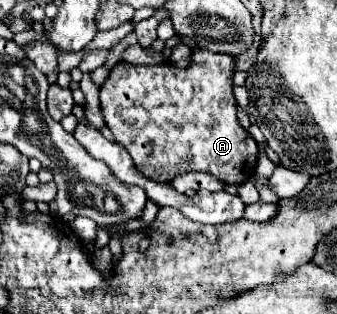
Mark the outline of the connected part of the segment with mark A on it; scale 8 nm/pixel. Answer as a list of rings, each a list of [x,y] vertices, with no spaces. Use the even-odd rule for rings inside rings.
[[[201,47],[191,51],[191,63],[185,69],[175,67],[169,61],[145,67],[119,61],[99,89],[103,119],[117,143],[129,151],[136,168],[151,181],[171,183],[179,173],[205,171],[223,183],[239,185],[255,173],[257,143],[237,121],[233,75],[235,59],[231,55],[209,53]]]

